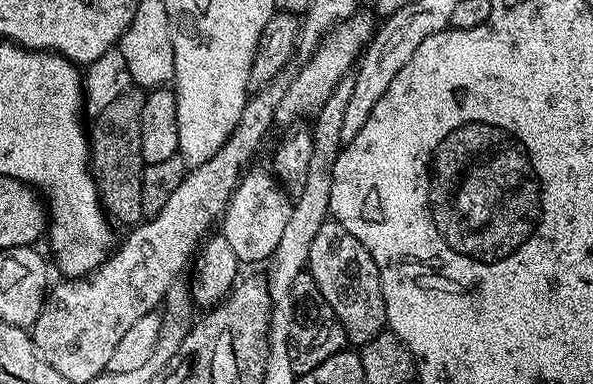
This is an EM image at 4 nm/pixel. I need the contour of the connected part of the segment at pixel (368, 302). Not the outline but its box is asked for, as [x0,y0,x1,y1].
[308,219,387,347]

